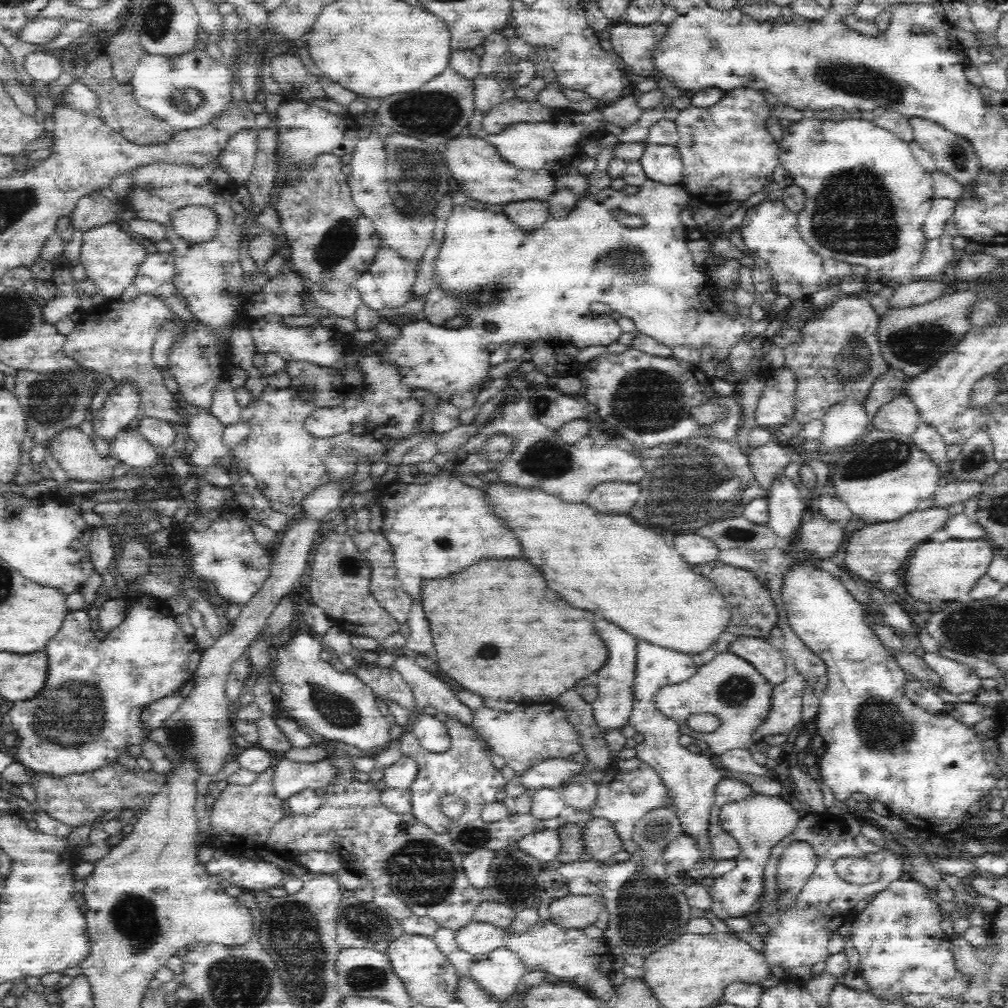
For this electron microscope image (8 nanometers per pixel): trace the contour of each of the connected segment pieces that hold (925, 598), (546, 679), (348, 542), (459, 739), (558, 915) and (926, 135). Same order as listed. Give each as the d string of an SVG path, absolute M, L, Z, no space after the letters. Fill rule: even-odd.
M948 540L942 544L926 542L916 546L916 552L906 562L902 574L902 584L906 588L906 594L912 596L916 602L934 604L936 600L940 604L952 604L960 598L968 598L970 590L978 584L982 576L988 574L990 562L994 560L992 546L984 540Z
M480 560L450 578L424 580L420 608L430 626L438 670L454 678L464 690L480 694L482 698L514 702L556 700L578 680L600 670L608 660L606 648L594 628L594 614L566 606L556 592L546 588L538 568L530 566L526 560Z
M328 534L316 548L310 568L310 598L312 604L324 608L334 628L342 628L352 636L370 636L382 642L400 630L400 624L388 616L372 598L370 598L370 570L366 560L354 546L354 540L346 534Z
M450 716L446 720L446 726L450 730L452 746L444 754L426 752L420 746L416 734L412 734L410 728L398 740L402 754L412 756L412 758L418 758L418 762L420 762L418 778L410 786L410 790L412 790L412 814L416 816L416 820L420 824L426 824L428 828L432 828L438 834L450 834L452 840L454 840L454 844L462 850L462 854L468 856L468 854L472 854L476 850L498 852L500 848L504 848L508 844L522 842L530 834L538 834L538 832L560 832L566 824L572 822L574 812L568 812L568 810L564 814L554 816L554 818L548 818L548 820L538 820L530 812L530 814L508 814L500 822L492 822L492 824L482 822L480 816L482 816L484 806L496 802L496 794L500 790L504 790L504 786L508 784L508 780L490 762L490 756L494 752L492 752L490 744L478 734L478 730L474 728L474 724L462 722L456 716ZM446 798L460 800L466 810L460 812L460 816L450 818L444 812L444 800Z
M564 896L550 904L552 924L564 930L584 930L598 922L598 914L604 910L606 898L598 896Z
M918 118L912 120L912 128L916 132L916 142L922 146L922 150L932 154L936 172L944 172L964 188L978 182L980 166L966 140L952 136L936 124Z

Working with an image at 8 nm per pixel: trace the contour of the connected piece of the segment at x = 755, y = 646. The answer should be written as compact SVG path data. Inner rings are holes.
M734 638L730 640L728 650L728 654L746 660L762 678L766 678L772 688L786 680L786 664L770 642L758 638Z

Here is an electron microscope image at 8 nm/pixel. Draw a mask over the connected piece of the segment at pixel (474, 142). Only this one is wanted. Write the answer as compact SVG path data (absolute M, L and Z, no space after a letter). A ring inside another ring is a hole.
M468 134L468 136L452 136L446 142L446 150L440 150L440 158L446 162L446 170L450 174L452 184L462 190L464 196L470 200L486 202L486 204L510 204L516 200L548 200L556 192L556 182L550 176L552 172L538 170L538 172L526 172L516 170L510 164L502 160L502 156L496 152L496 148L480 136Z

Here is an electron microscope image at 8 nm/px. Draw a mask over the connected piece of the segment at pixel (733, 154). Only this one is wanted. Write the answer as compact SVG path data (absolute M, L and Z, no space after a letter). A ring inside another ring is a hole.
M736 88L710 108L684 108L674 120L680 136L674 148L684 162L682 186L686 188L686 192L694 198L702 198L706 204L720 204L724 196L716 192L728 192L726 200L746 202L752 194L762 190L764 184L772 178L776 166L780 166L780 150L770 134L770 118L774 118L774 108L766 102L762 92L756 92L752 88Z

